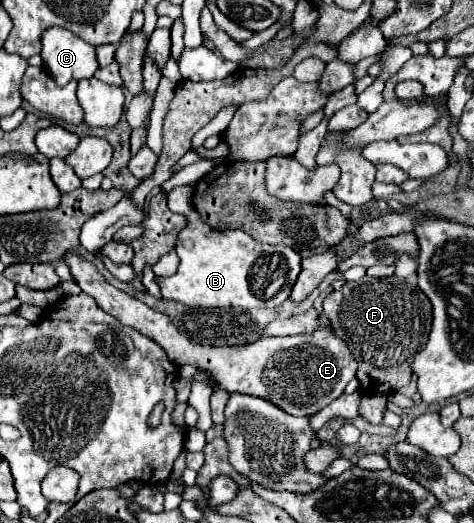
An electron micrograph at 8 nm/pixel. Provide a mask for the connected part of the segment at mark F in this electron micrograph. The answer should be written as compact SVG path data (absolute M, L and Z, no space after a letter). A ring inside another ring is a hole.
M365 275L359 281L347 281L341 291L331 291L323 301L323 313L331 319L333 331L347 341L355 361L359 363L357 381L359 391L363 395L371 393L395 393L411 381L411 361L413 357L425 347L429 331L431 331L431 301L419 289L415 279L401 279L401 277L385 277L375 279Z

